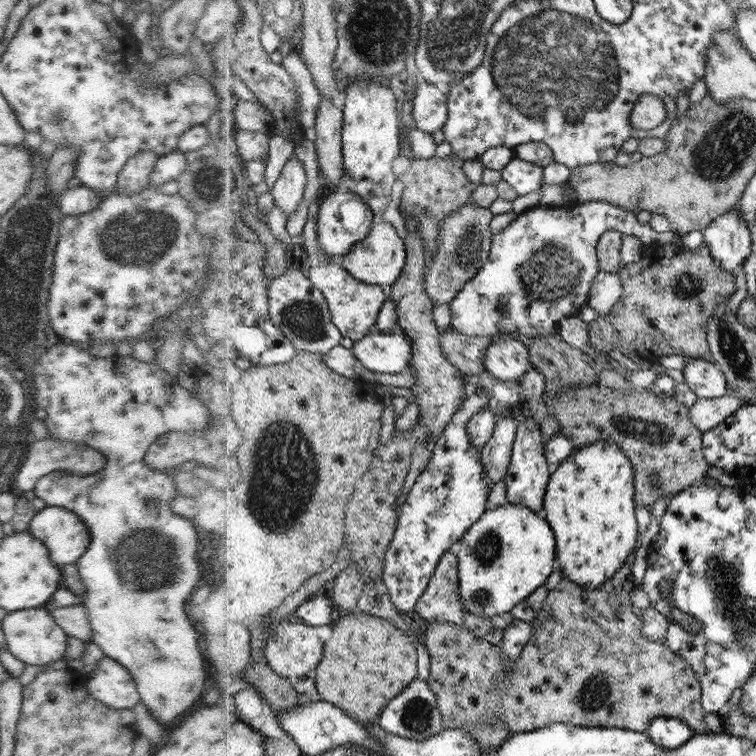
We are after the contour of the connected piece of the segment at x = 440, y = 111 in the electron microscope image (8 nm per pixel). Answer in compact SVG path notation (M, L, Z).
M421 80L413 116L417 127L426 132L443 129L450 118L449 93L442 85Z

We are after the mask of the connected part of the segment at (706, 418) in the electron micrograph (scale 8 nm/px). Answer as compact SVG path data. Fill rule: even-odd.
M726 394L716 398L699 398L690 408L690 418L702 430L712 430L742 406L738 396Z

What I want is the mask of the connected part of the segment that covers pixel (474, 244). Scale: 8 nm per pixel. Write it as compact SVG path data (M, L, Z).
M473 201L454 212L441 227L438 245L441 246L436 263L427 274L430 298L439 305L451 304L469 284L470 279L488 261L493 238L489 225L493 214Z

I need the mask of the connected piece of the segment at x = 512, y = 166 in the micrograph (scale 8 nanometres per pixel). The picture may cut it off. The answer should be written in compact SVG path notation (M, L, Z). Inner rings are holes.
M512 159L502 170L501 178L504 179L519 196L526 196L536 192L542 185L542 169L533 162L522 159Z

